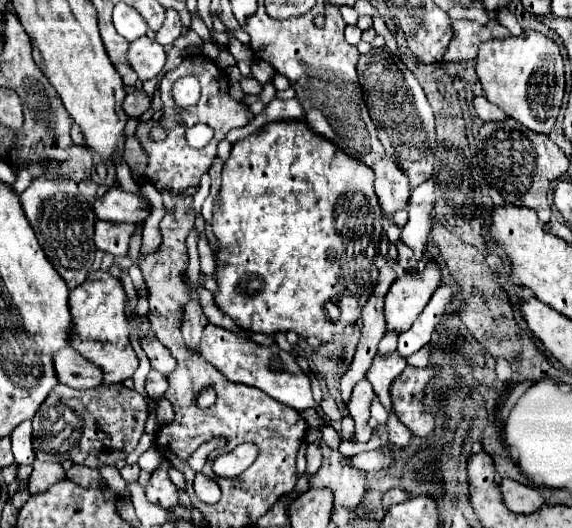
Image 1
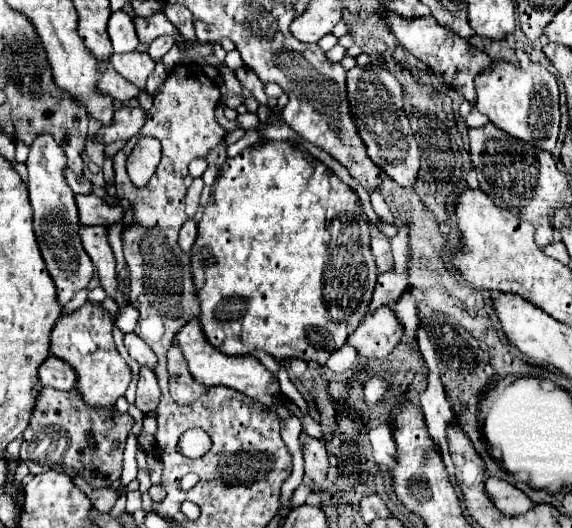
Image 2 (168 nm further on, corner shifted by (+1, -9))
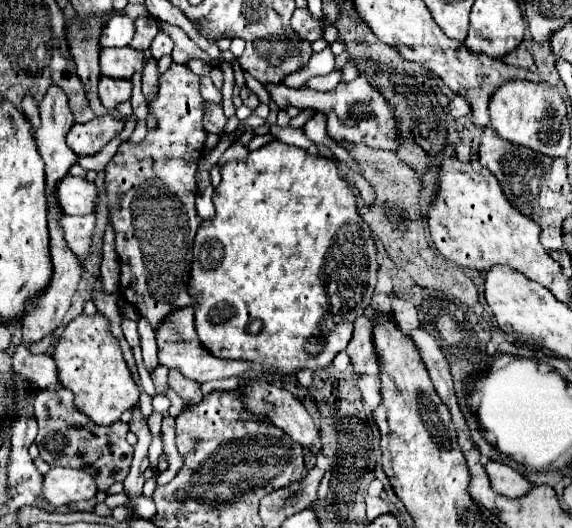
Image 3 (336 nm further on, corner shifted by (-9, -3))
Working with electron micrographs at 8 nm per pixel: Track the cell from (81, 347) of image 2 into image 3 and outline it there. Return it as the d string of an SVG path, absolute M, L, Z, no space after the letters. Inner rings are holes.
M80 314L66 326L54 352L60 386L74 392L76 410L102 426L110 426L112 422L120 420L120 416L130 410L140 396L132 374L122 358L120 344L110 334L108 326L110 324L102 314Z

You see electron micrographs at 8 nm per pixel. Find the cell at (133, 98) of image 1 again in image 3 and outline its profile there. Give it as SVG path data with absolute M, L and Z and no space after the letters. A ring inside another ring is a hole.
M108 114L104 118L94 118L84 124L74 124L66 134L66 144L78 156L92 156L100 148L104 148L122 128L124 122Z

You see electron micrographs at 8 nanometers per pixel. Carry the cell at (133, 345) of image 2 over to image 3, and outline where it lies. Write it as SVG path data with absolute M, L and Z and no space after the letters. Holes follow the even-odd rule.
M124 320L124 322L122 322L122 332L124 332L124 336L126 336L126 340L128 340L128 344L130 344L132 348L138 348L138 346L140 346L136 322L132 322L132 320Z

